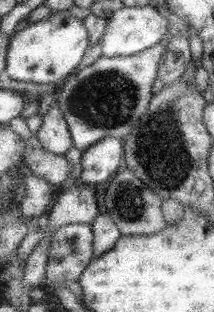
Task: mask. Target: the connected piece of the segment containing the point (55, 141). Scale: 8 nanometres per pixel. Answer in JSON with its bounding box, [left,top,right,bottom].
[36,100,74,154]

